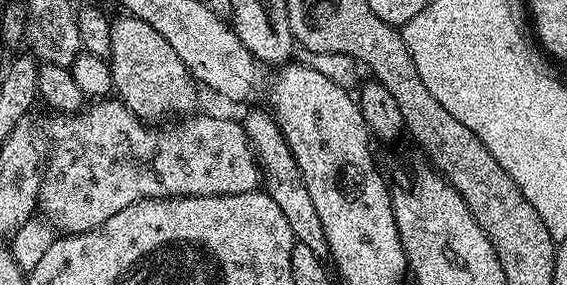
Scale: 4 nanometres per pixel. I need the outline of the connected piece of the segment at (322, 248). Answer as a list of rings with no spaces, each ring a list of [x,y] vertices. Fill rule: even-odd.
[[[268,109],[253,111],[243,119],[243,126],[249,144],[257,155],[257,164],[261,167],[264,182],[267,184],[267,194],[271,201],[275,201],[275,205],[279,205],[283,217],[287,217],[287,225],[291,225],[294,240],[307,245],[307,249],[313,250],[319,256],[328,256],[329,246],[327,233],[323,233],[323,221],[319,221],[319,212],[311,201],[311,193],[307,193],[307,181],[303,181],[303,173],[299,173],[299,165],[276,119],[273,118],[273,112]]]

